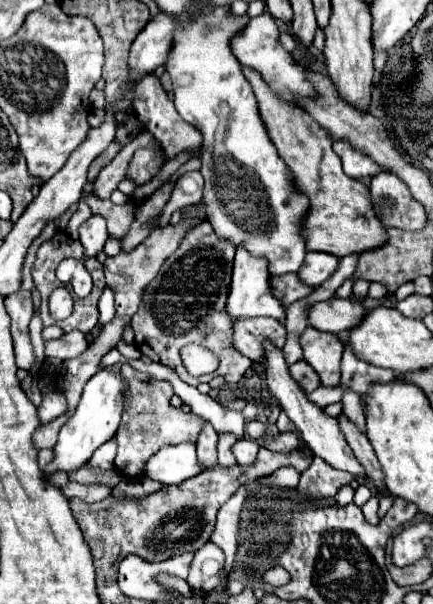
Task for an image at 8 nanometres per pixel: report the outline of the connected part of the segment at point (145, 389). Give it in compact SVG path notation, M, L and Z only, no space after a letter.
M130 365L122 367L122 375L128 381L128 393L124 401L124 417L118 427L118 455L114 467L126 477L144 475L144 467L148 457L152 457L162 445L178 445L182 441L196 441L198 433L204 425L204 419L192 413L184 413L170 405L170 397L174 395L170 383L156 379L138 379L138 371Z

